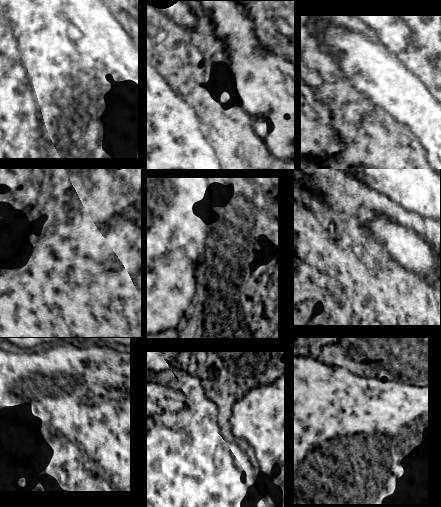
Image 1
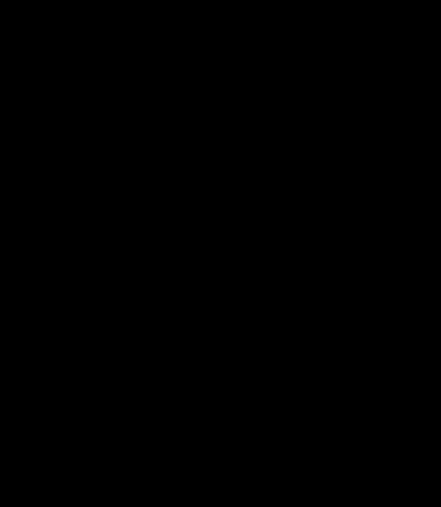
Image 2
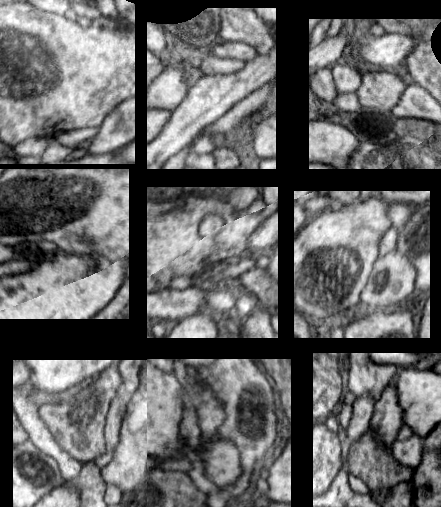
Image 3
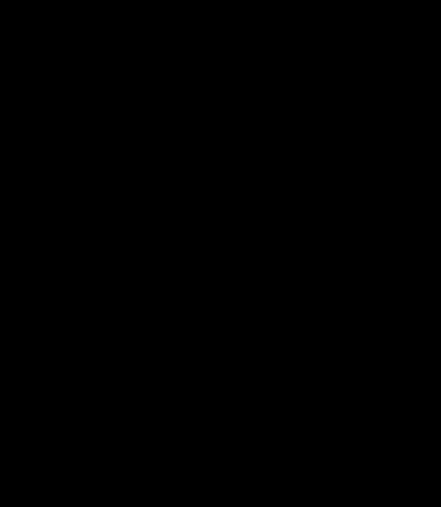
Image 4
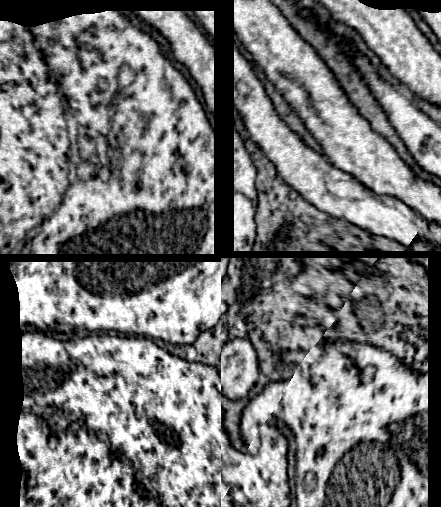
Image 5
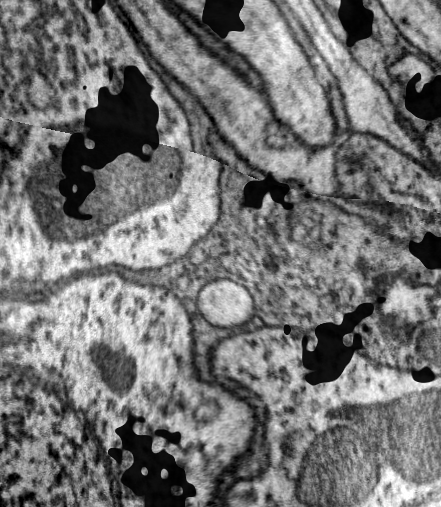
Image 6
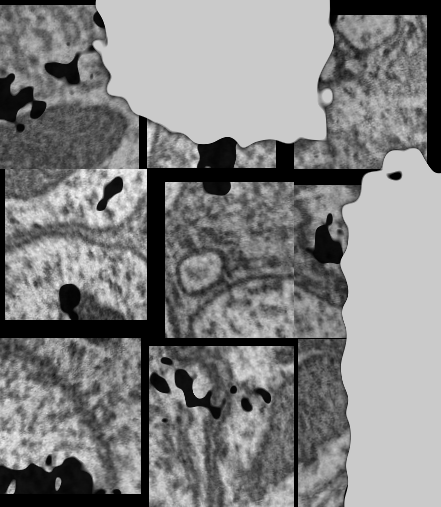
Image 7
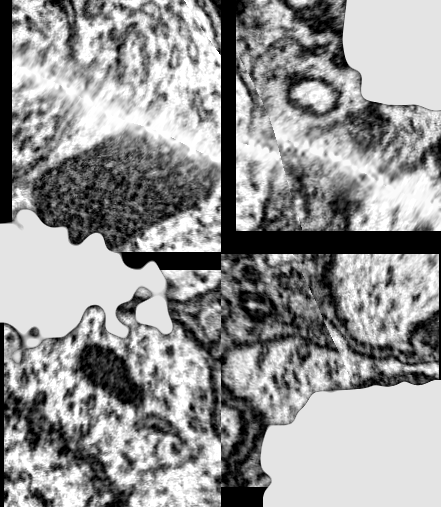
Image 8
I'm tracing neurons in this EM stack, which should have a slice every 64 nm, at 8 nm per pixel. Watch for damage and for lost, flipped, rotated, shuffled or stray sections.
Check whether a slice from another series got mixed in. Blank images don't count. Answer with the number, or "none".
3

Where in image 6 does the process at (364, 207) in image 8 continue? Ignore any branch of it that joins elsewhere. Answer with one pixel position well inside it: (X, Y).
(401, 303)

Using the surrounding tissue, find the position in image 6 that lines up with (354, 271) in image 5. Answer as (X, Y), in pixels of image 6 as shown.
(324, 230)

